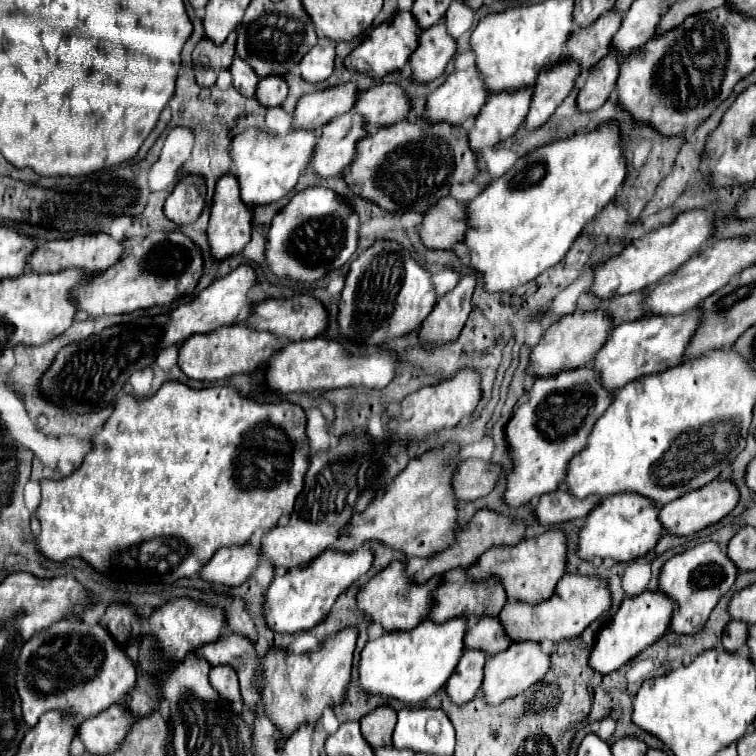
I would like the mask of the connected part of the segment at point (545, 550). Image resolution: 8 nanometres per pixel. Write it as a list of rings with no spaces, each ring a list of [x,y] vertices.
[[[550,529],[542,535],[530,537],[520,541],[512,547],[490,547],[486,555],[478,559],[468,571],[470,577],[482,579],[488,575],[496,575],[510,599],[526,601],[526,603],[540,603],[548,599],[548,595],[554,591],[556,583],[564,577],[566,571],[566,555],[568,555],[568,537],[562,529]]]

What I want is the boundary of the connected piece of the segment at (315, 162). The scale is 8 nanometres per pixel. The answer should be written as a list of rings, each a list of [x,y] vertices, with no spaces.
[[[354,109],[332,119],[322,127],[322,137],[310,163],[312,169],[322,177],[346,171],[350,161],[354,161],[354,147],[358,145],[358,139],[364,139],[366,135],[366,123],[362,123],[362,115]]]

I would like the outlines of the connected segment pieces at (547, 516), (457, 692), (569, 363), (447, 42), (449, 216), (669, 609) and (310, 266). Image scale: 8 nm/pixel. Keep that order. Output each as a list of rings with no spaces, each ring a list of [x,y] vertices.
[[[558,489],[554,493],[546,493],[540,497],[536,505],[536,515],[542,523],[562,523],[572,519],[582,519],[592,511],[600,499],[592,495],[590,499],[574,499],[566,489]]]
[[[464,651],[456,671],[444,687],[454,703],[466,703],[478,693],[478,689],[482,687],[480,683],[486,659],[488,657],[482,655],[482,651]]]
[[[574,311],[570,315],[564,315],[558,319],[542,337],[542,341],[534,347],[532,357],[530,357],[530,373],[536,377],[552,375],[562,369],[576,369],[590,365],[594,361],[594,355],[602,349],[602,343],[610,337],[610,319],[602,315],[602,311]]]
[[[446,21],[436,23],[434,27],[420,33],[418,49],[412,53],[412,75],[422,83],[430,83],[440,77],[448,65],[448,61],[456,53],[456,39],[448,33]]]
[[[452,195],[440,199],[436,205],[432,205],[426,211],[420,235],[422,235],[422,241],[424,241],[426,247],[452,249],[456,243],[462,241],[462,235],[466,235],[466,203],[456,201]]]
[[[644,591],[634,597],[624,597],[622,607],[612,617],[610,625],[606,625],[596,639],[596,645],[590,655],[590,665],[600,673],[612,673],[630,659],[634,659],[640,651],[656,643],[656,639],[664,637],[670,631],[672,613],[678,609],[674,599],[666,597],[662,591]]]
[[[314,185],[296,193],[272,219],[266,245],[268,267],[278,277],[312,283],[328,271],[344,267],[358,247],[358,237],[360,217],[350,203],[346,203],[332,189]]]

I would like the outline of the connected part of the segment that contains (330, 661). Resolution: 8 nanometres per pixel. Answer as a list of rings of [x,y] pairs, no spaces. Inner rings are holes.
[[[346,627],[334,637],[326,639],[318,651],[294,655],[282,647],[268,647],[264,657],[258,657],[256,645],[242,633],[222,635],[218,641],[198,647],[196,655],[206,657],[210,665],[232,665],[240,677],[240,691],[244,699],[242,719],[254,727],[256,715],[264,713],[278,729],[274,743],[282,745],[302,723],[316,723],[326,707],[342,705],[346,687],[352,677],[352,657],[356,649],[358,629]]]

